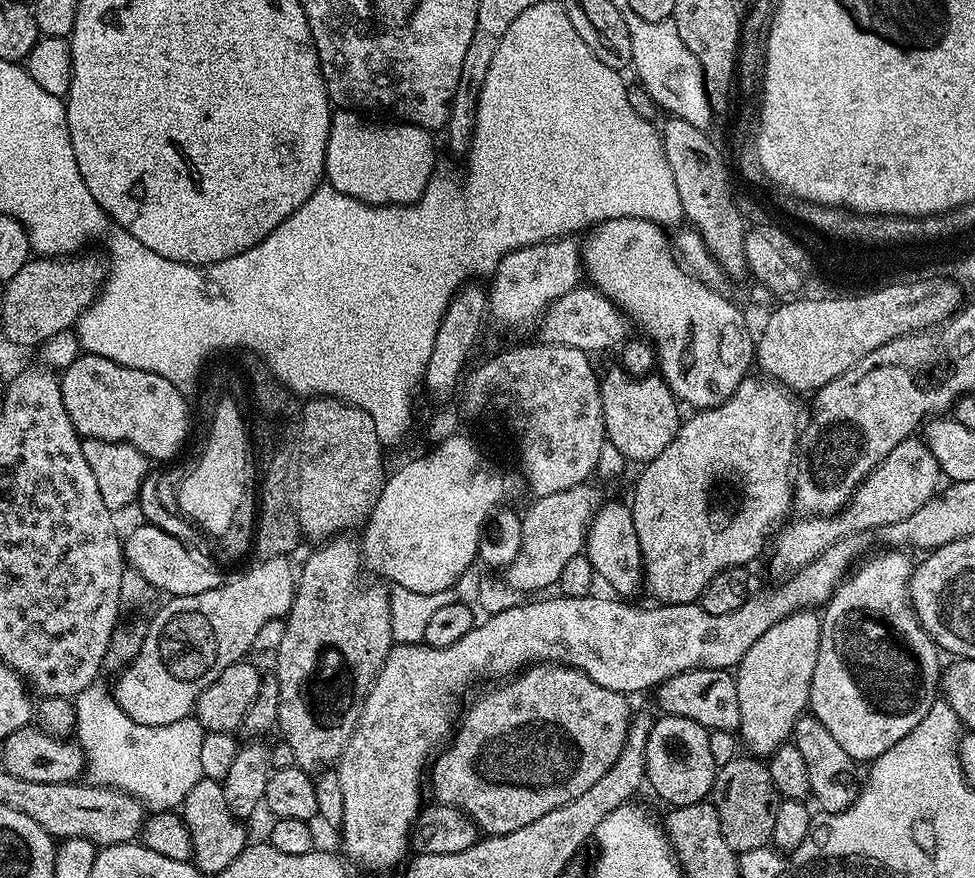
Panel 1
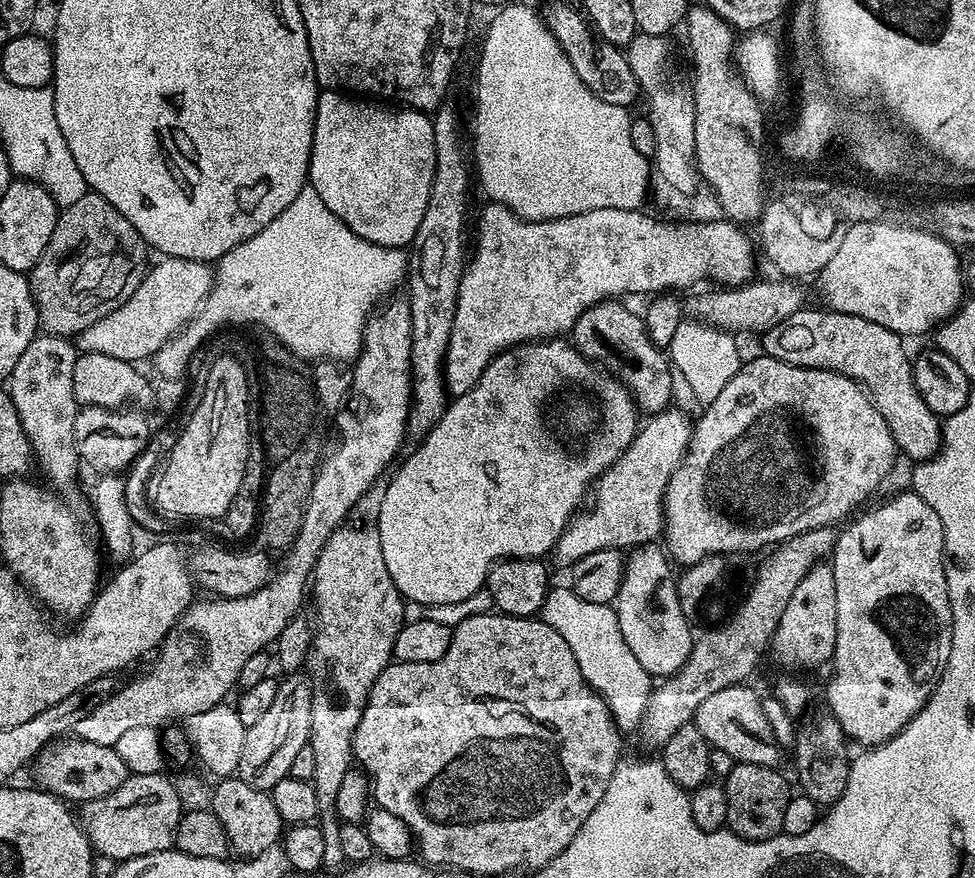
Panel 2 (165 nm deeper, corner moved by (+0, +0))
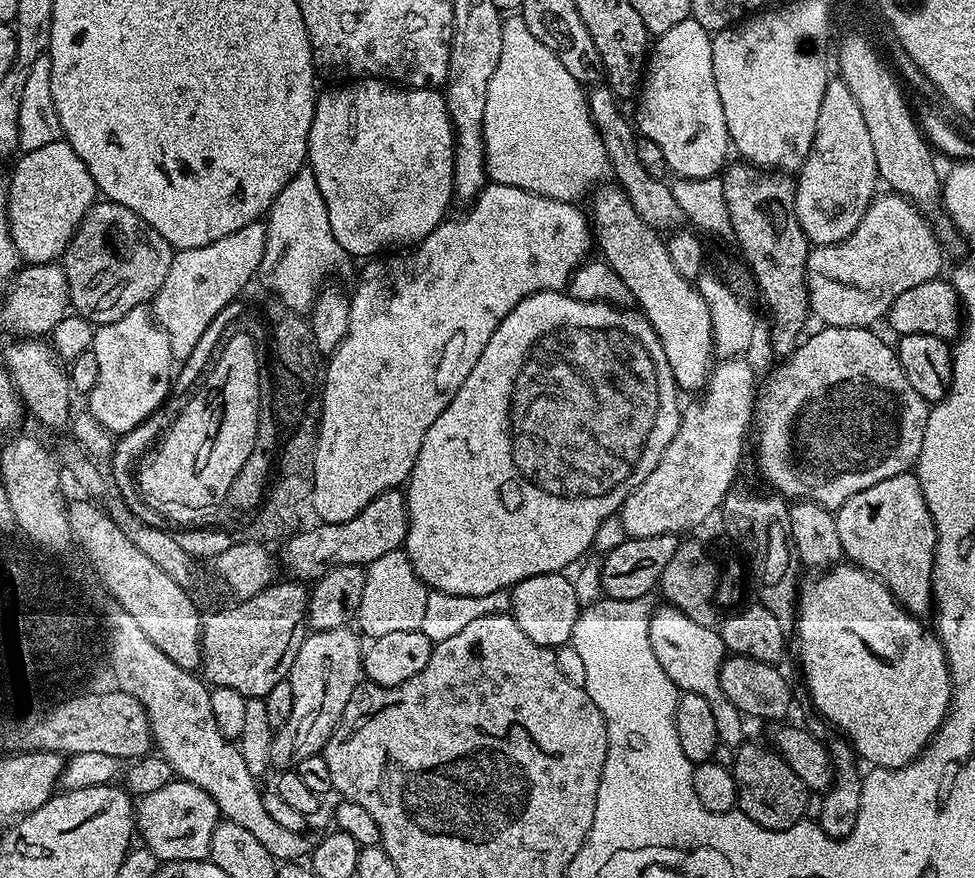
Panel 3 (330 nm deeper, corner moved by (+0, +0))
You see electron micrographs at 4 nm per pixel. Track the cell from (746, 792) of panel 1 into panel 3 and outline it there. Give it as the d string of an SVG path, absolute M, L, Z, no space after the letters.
M745 742L736 749L736 761L732 767L732 777L736 783L736 803L758 826L777 832L801 823L805 819L807 798L810 789L798 778L794 770L785 762L775 747L763 748L760 744Z

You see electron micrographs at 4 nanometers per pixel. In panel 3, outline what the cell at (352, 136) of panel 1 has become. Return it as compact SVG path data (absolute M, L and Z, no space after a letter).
M356 78L337 84L337 88L323 89L317 95L306 161L326 202L330 230L349 257L372 258L385 250L399 249L399 244L415 246L445 223L448 203L454 200L452 155L456 139L444 93L434 88L397 86L383 78Z

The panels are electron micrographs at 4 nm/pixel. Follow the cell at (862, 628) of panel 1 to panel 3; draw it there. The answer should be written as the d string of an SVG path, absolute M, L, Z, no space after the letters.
M911 471L886 478L886 482L878 482L854 494L854 498L835 509L834 515L838 522L838 539L842 542L844 556L856 567L865 568L873 576L878 576L907 612L917 618L927 617L927 612L929 615L934 608L932 567L936 557L936 524L924 501L918 478Z

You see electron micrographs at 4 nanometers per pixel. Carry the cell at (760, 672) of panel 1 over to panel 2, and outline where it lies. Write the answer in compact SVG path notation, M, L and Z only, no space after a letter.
M817 562L812 565L802 582L798 582L794 594L790 594L790 602L786 602L786 610L782 610L782 618L778 622L776 632L772 635L771 651L784 664L793 664L796 668L812 668L815 664L827 665L836 649L836 623L838 622L838 594L834 582L834 570L831 563Z

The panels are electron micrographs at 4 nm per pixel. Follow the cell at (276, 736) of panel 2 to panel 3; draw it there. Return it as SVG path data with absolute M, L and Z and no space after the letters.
M349 627L309 633L299 647L287 680L294 693L290 718L275 731L270 760L278 768L296 766L302 760L323 751L326 742L341 721L346 703L356 692L363 677L363 643Z

